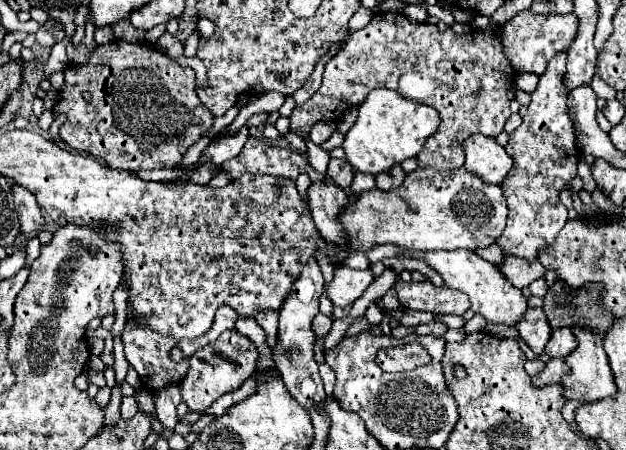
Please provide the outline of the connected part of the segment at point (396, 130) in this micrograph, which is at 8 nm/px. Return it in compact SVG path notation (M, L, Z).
M375 89L359 107L359 117L345 135L343 149L353 169L379 175L409 157L417 157L425 141L439 127L439 113L423 103L413 103L391 89Z

